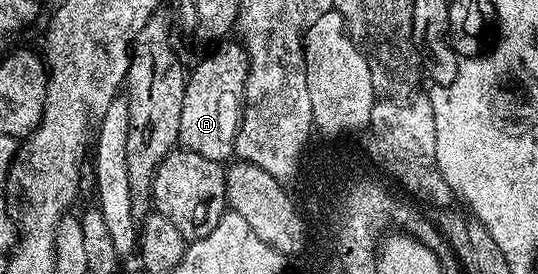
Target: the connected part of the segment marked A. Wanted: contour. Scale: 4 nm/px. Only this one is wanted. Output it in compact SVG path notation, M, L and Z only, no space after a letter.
M221 40L216 48L219 50L202 60L185 80L179 144L206 159L224 163L235 152L236 135L243 117L249 59L243 44L237 40Z

